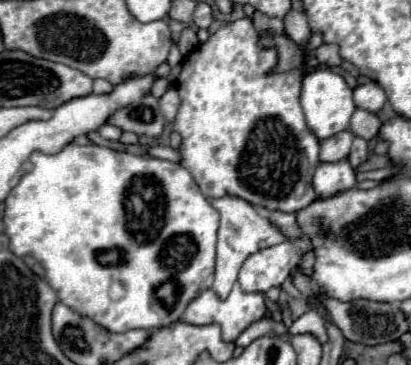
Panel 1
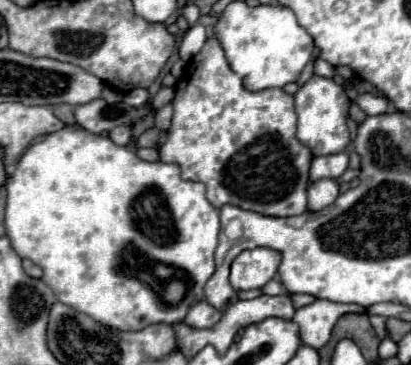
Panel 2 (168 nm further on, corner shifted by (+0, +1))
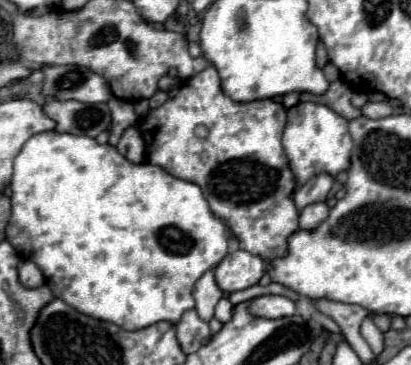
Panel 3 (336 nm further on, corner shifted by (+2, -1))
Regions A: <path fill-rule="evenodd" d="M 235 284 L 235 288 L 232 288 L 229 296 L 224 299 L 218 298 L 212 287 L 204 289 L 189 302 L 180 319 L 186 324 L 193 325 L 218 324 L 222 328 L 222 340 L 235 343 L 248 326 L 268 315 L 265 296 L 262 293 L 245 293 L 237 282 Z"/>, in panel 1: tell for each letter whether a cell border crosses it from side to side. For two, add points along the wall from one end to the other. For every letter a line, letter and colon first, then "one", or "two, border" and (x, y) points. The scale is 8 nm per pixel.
A: one

